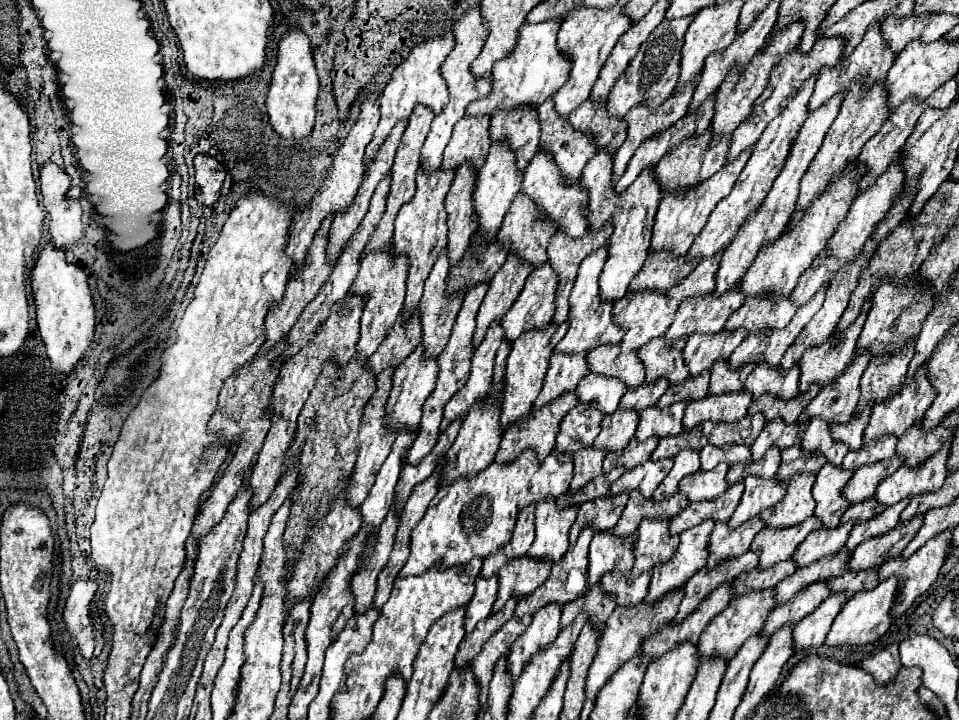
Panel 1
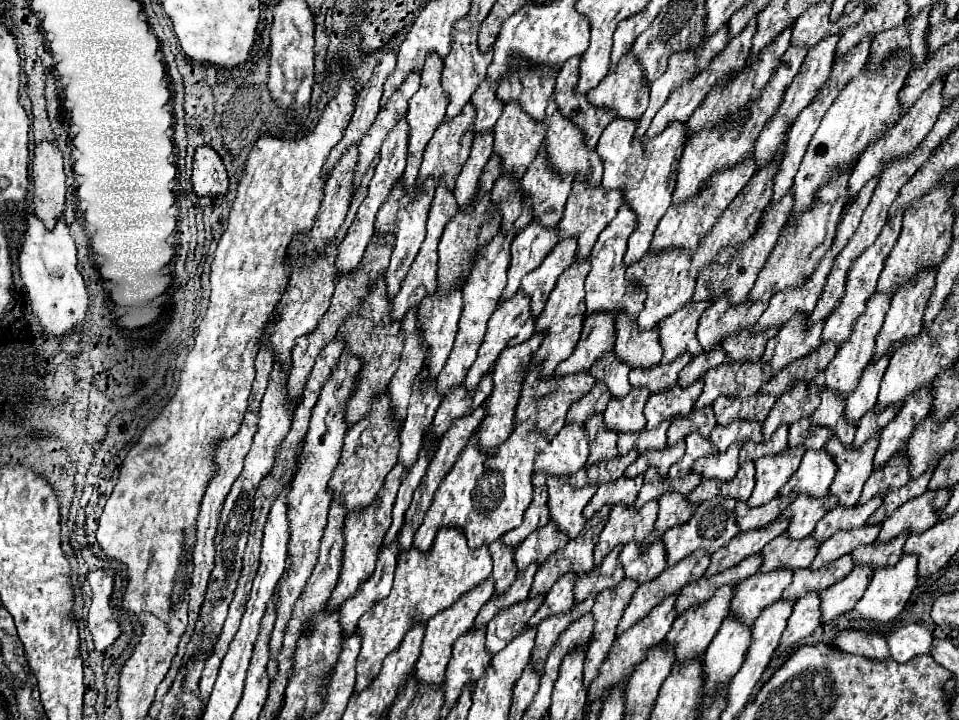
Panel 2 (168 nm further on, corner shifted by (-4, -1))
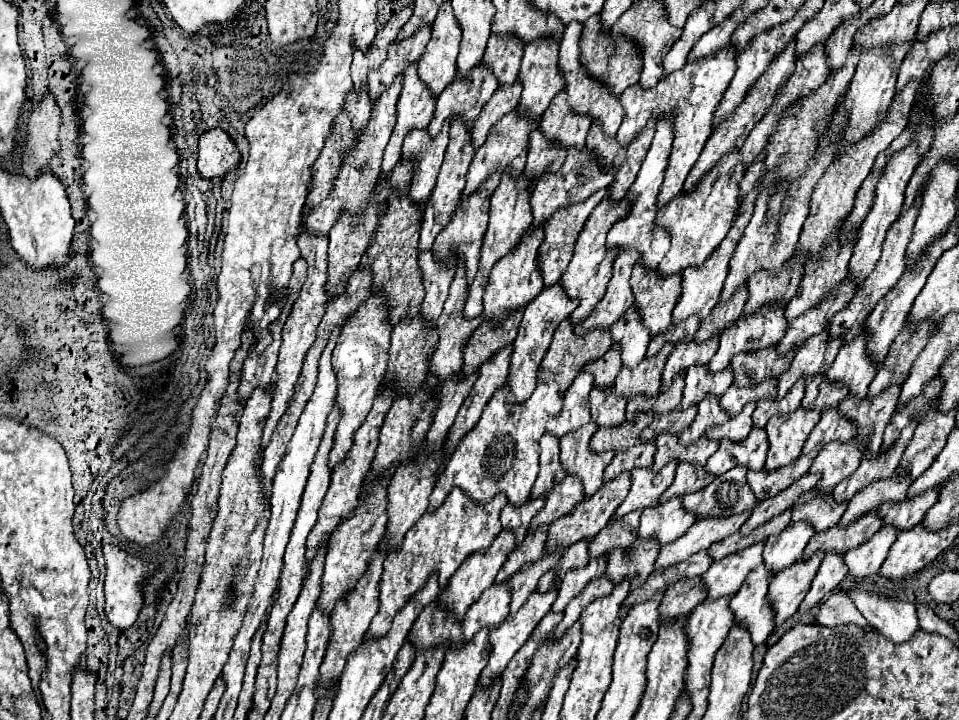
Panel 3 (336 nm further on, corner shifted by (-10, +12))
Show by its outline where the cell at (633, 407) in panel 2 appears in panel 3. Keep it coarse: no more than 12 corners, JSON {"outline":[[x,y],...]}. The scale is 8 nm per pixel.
{"outline":[[674,344],[636,368],[622,368],[614,390],[622,396],[656,396]]}

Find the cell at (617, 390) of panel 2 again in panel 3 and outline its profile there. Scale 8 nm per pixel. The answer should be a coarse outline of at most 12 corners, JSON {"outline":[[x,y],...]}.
{"outline":[[634,304],[610,326],[628,368],[644,360],[650,330],[638,320]]}

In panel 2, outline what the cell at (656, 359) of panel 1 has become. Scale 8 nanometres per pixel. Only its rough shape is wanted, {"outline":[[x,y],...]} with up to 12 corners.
{"outline":[[708,301],[688,303],[658,325],[660,363],[700,355],[696,327]]}

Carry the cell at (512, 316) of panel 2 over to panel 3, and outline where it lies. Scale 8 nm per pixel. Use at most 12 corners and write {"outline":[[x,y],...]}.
{"outline":[[534,228],[494,264],[486,320],[500,322],[542,292]]}

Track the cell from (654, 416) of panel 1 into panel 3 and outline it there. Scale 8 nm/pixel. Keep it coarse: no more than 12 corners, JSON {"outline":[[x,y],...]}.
{"outline":[[718,340],[706,344],[676,344],[668,356],[662,390],[674,374],[694,366],[708,364],[718,350]]}

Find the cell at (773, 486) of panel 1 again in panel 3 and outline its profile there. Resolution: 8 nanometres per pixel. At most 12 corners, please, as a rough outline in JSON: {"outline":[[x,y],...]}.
{"outline":[[802,406],[774,414],[766,424],[766,468],[776,470],[800,456],[818,424],[818,410]]}

